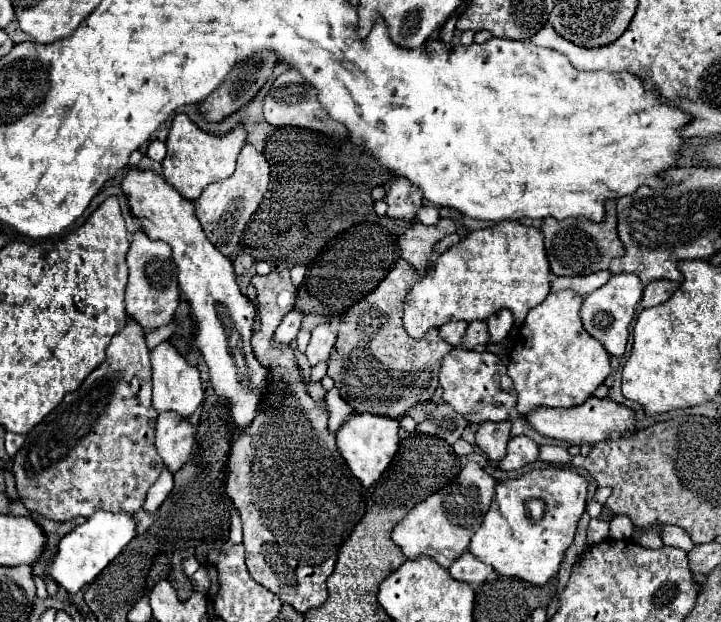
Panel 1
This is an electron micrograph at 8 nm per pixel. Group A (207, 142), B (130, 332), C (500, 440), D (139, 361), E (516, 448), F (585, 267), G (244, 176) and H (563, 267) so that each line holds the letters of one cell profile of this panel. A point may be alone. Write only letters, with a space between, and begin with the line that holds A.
A
B D
C
E
F H
G

